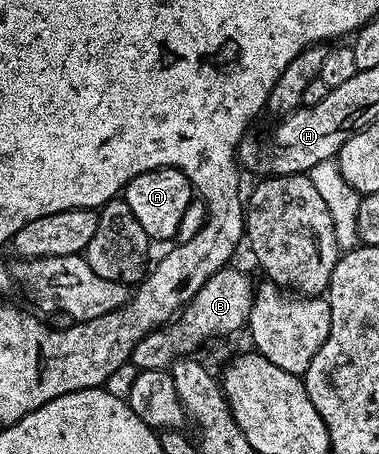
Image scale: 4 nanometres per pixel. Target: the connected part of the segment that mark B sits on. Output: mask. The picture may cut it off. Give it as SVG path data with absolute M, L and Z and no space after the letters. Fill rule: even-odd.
M224 268L218 270L205 284L197 296L183 307L181 313L166 327L152 330L135 345L131 353L130 363L141 370L167 370L177 358L191 356L196 353L202 342L215 338L218 334L235 334L248 325L251 317L251 299L253 282L239 270Z

